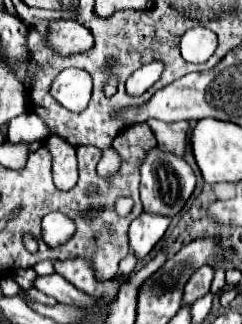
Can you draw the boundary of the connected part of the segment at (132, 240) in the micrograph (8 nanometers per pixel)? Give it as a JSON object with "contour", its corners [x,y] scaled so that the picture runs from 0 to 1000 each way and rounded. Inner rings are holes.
{"contour":[[[583,660],[558,673],[533,698],[533,765],[566,796],[599,796],[632,759],[674,735],[682,710],[698,704],[690,667],[640,667],[640,660]]]}

